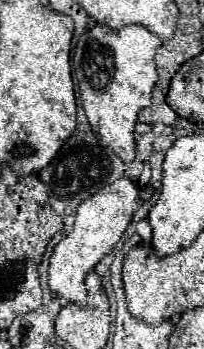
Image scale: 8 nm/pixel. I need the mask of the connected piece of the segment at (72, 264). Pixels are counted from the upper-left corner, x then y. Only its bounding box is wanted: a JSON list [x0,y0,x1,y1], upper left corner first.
[49,176,154,306]

